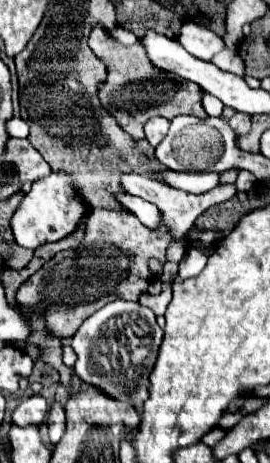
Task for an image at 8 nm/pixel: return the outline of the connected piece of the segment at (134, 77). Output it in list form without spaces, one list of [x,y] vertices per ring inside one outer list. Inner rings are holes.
[[[95,27],[95,31],[91,31],[91,39],[89,39],[89,47],[109,67],[107,81],[103,83],[103,89],[99,89],[99,99],[103,103],[103,107],[119,121],[119,125],[133,139],[145,137],[143,127],[155,115],[161,115],[165,119],[173,119],[177,115],[195,115],[199,119],[207,117],[207,113],[201,105],[203,89],[197,83],[187,81],[187,79],[179,79],[179,75],[155,67],[151,63],[151,59],[147,57],[147,51],[143,49],[141,43],[127,47],[127,45],[113,39],[113,47],[105,49],[99,41],[101,33],[105,33],[105,31],[101,27]]]

